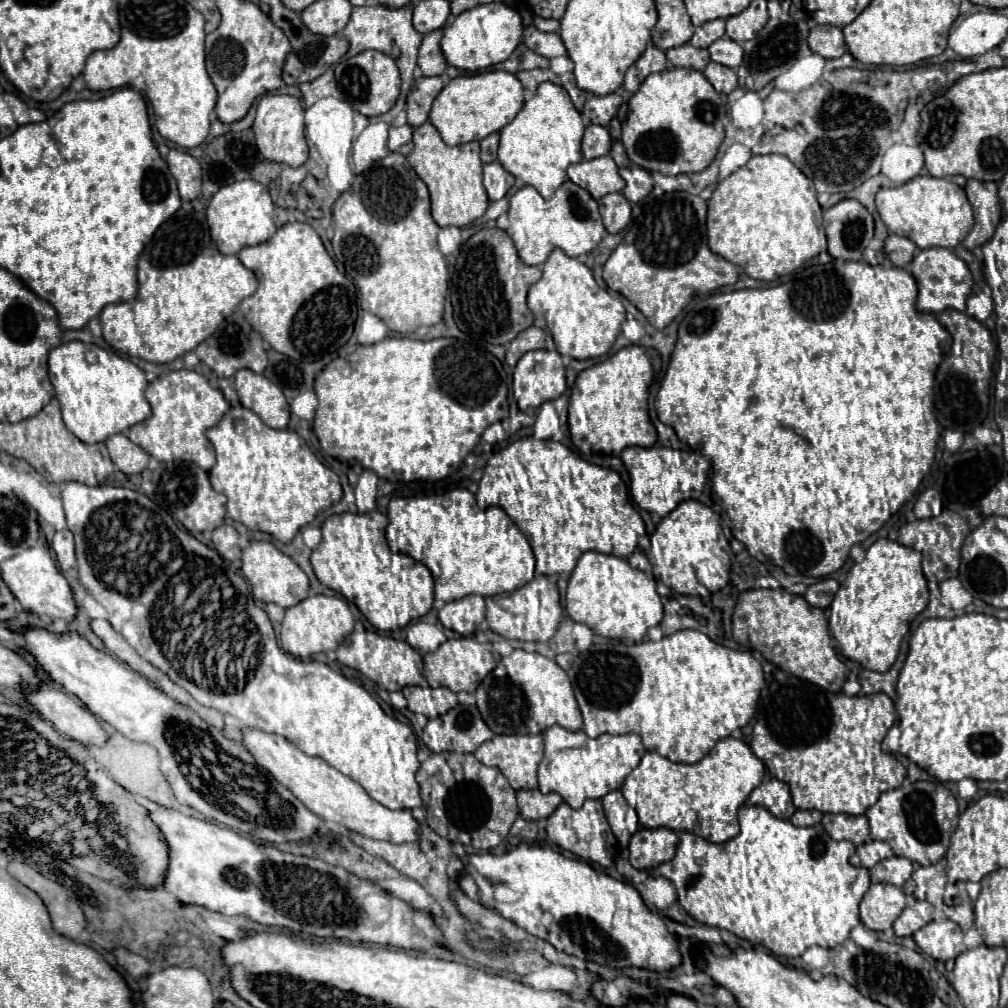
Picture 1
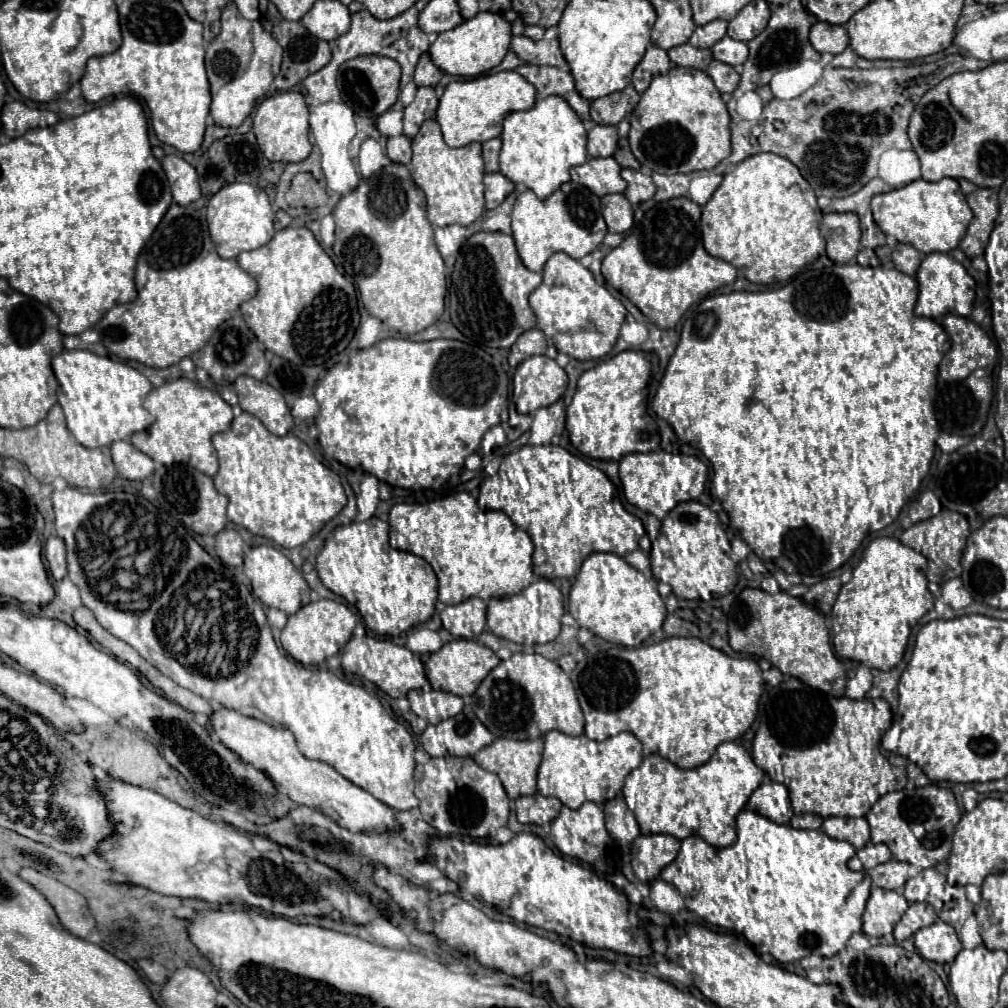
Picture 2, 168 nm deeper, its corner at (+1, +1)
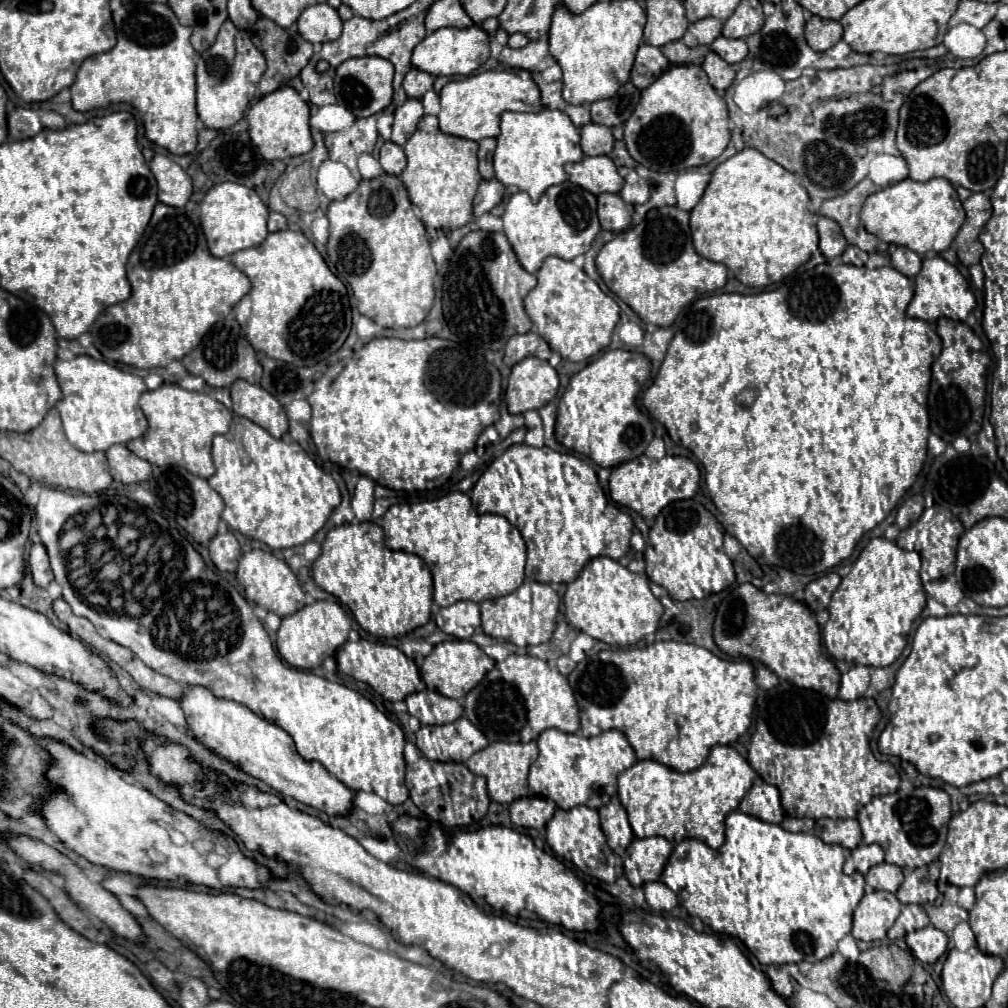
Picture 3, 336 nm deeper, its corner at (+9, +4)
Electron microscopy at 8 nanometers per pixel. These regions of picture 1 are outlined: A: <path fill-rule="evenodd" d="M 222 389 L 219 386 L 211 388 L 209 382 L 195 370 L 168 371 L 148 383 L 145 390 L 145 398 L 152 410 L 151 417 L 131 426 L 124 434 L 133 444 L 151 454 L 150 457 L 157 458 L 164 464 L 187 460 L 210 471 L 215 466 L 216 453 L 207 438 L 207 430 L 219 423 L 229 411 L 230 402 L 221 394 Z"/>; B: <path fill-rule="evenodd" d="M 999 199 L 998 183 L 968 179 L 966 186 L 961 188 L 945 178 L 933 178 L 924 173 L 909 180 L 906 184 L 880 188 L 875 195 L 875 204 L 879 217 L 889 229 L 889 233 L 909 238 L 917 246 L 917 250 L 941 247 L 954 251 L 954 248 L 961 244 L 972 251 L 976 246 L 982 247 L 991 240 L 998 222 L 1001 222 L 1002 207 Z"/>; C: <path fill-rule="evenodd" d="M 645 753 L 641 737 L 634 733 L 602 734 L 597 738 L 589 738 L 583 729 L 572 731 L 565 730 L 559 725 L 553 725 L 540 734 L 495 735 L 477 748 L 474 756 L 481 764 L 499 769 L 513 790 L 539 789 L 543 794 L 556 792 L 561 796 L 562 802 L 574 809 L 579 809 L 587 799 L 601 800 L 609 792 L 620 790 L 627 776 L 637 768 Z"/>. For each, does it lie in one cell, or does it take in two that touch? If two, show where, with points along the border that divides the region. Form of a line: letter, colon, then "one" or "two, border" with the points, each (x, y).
A: one
B: two, border (964, 188), (966, 198), (972, 209), (973, 225), (961, 243)
C: two, border (542, 733), (543, 755), (537, 767), (538, 788)

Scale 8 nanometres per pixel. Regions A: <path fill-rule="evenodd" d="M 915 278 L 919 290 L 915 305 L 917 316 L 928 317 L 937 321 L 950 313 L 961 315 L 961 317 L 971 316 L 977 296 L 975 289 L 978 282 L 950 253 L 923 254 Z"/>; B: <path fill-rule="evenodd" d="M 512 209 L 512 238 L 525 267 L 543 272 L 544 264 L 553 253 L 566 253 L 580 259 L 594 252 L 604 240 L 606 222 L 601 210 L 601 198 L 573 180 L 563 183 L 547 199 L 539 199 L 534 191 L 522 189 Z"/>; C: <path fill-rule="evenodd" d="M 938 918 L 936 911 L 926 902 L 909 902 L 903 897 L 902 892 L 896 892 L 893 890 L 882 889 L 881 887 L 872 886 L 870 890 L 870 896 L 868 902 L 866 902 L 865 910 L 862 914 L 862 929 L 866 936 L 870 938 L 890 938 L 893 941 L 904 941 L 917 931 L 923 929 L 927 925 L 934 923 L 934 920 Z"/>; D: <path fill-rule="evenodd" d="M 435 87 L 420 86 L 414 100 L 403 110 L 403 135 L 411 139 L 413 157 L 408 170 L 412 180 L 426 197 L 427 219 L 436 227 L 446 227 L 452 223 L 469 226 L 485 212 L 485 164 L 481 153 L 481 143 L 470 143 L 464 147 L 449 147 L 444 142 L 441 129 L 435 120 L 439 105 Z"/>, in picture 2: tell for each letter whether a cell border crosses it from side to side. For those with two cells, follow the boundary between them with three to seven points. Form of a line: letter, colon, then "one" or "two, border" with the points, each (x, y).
A: one
B: one
C: two, border (909, 902), (903, 915), (893, 926), (892, 936)
D: two, border (434, 120), (428, 118), (419, 127), (411, 140)

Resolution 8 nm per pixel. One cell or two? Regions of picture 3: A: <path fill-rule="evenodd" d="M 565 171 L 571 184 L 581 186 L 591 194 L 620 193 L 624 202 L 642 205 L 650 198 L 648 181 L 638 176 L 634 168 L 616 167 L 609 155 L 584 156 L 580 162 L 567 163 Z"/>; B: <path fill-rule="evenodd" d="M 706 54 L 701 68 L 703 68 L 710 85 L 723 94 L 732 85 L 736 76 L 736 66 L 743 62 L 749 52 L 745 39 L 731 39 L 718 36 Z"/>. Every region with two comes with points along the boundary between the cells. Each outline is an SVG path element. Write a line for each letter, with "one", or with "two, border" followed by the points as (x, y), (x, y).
A: two, border (617, 167), (617, 173), (624, 180), (620, 192)
B: two, border (711, 51), (715, 51), (725, 61), (735, 66)

